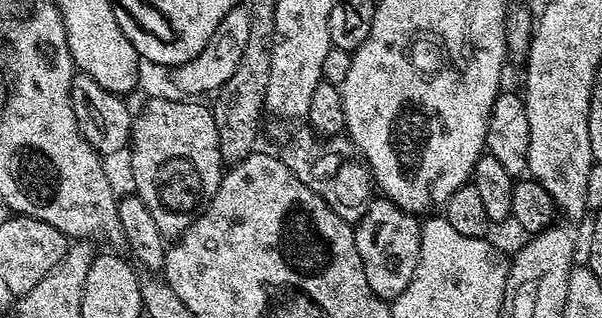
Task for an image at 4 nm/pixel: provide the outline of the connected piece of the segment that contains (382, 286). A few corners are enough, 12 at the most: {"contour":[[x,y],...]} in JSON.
{"contour":[[377,196],[355,222],[370,291],[391,302],[418,267],[417,214]]}

